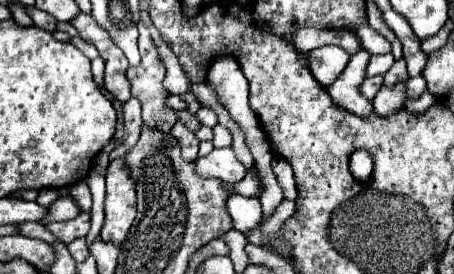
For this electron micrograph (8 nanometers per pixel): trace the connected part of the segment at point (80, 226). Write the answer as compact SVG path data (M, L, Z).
M79 214L73 220L53 222L46 225L63 244L71 244L77 238L83 238L89 232L89 214Z

